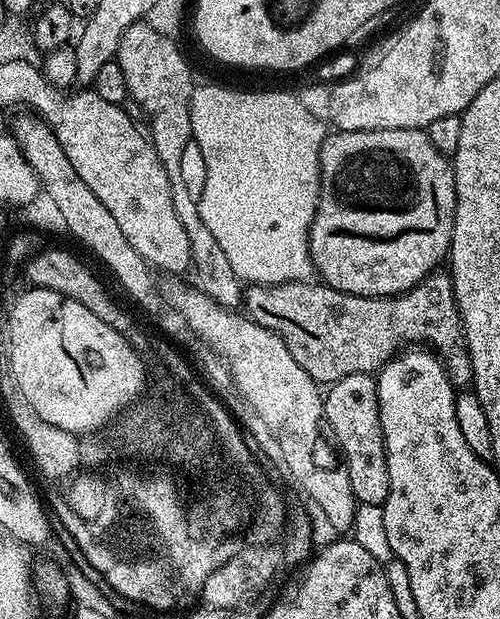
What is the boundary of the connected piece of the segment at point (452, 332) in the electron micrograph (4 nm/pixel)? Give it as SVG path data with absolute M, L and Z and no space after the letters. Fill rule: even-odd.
M444 270L431 272L422 282L418 282L411 290L403 292L400 296L355 296L354 294L346 294L345 292L329 288L323 282L305 282L302 280L290 280L287 284L254 284L243 289L242 308L258 326L266 326L266 330L280 335L282 342L286 342L286 350L290 350L290 354L294 354L294 362L298 362L298 366L302 366L302 370L306 370L306 374L310 374L310 378L314 378L316 383L321 386L336 384L339 380L346 378L350 374L362 374L363 372L369 374L379 373L380 369L388 361L393 360L395 356L405 351L409 346L423 346L425 349L435 352L439 356L440 361L443 362L444 368L448 371L453 388L464 390L472 383L472 363L470 362L470 350L466 342L466 334L464 333L464 323L460 317L458 302L454 298L452 277Z

